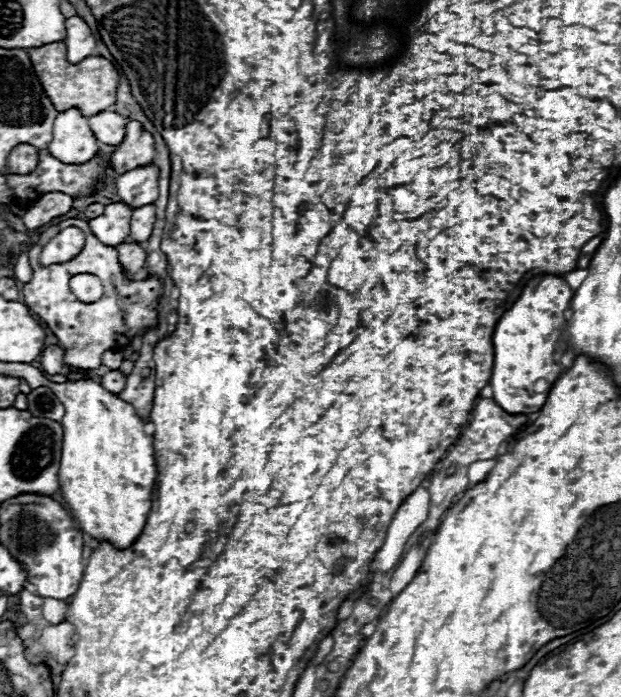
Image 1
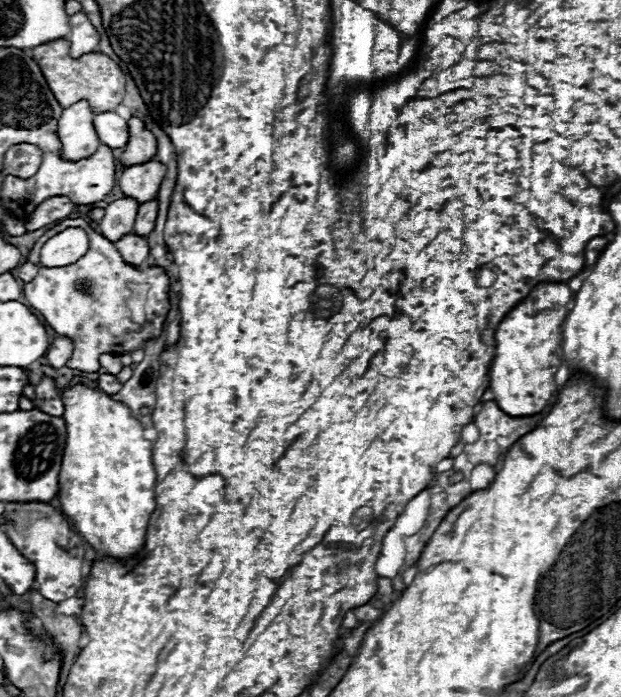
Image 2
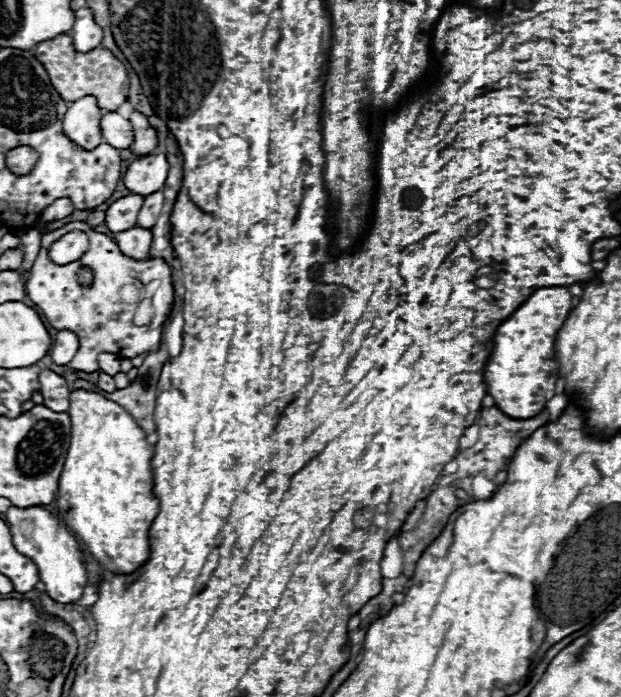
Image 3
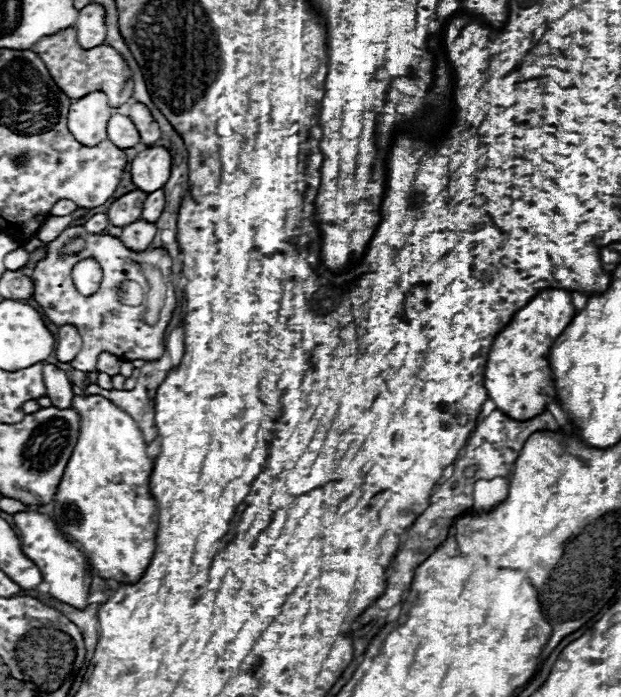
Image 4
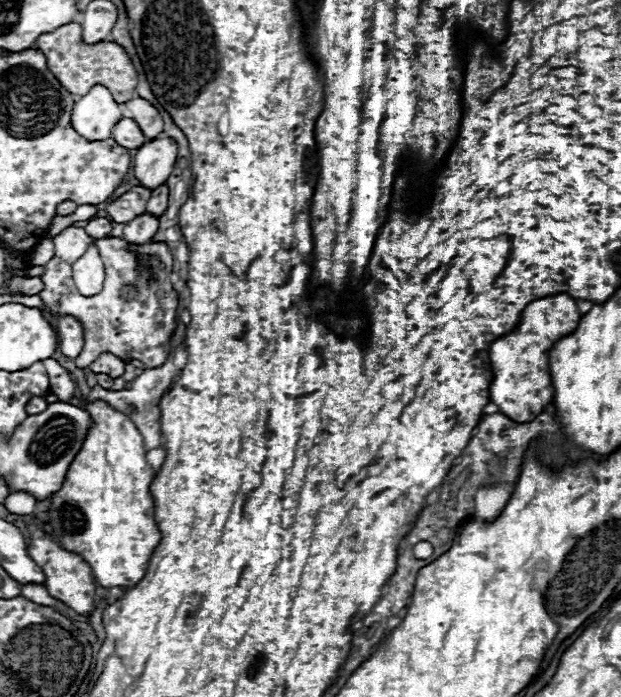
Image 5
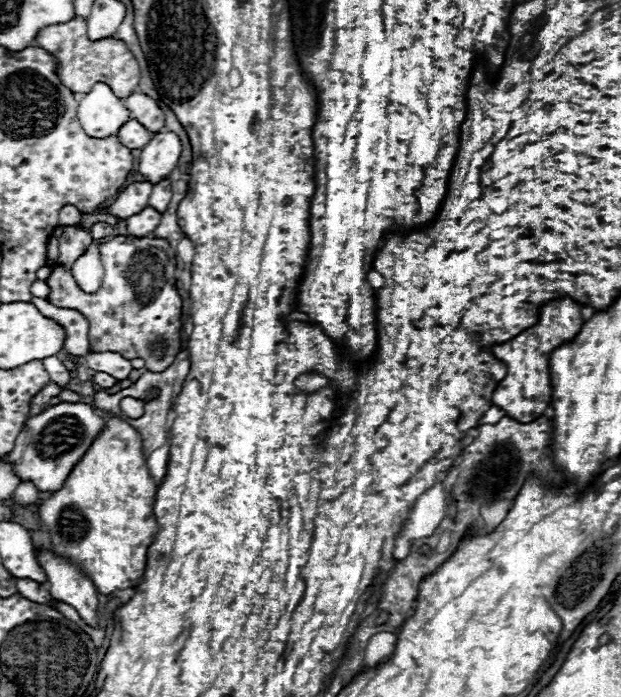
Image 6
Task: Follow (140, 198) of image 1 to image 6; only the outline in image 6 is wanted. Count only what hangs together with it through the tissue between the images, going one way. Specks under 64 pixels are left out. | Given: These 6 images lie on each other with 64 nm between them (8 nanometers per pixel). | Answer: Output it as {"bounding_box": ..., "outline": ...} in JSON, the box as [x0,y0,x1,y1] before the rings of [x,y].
{"bounding_box":[140,132,182,184],"outline":[[[158,132],[142,148],[140,172],[152,184],[168,178],[182,152],[182,142],[174,132]]]}

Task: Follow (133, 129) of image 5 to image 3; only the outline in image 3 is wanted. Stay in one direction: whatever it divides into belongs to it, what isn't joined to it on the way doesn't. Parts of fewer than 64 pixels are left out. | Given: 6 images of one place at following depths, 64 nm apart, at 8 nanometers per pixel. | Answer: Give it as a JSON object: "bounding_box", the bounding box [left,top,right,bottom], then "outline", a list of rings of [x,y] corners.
{"bounding_box":[100,112,134,150],"outline":[[[108,112],[108,114],[102,118],[100,128],[102,128],[104,140],[106,140],[110,146],[114,146],[116,150],[130,148],[132,142],[134,142],[134,130],[132,130],[130,120],[122,118],[118,112]]]}

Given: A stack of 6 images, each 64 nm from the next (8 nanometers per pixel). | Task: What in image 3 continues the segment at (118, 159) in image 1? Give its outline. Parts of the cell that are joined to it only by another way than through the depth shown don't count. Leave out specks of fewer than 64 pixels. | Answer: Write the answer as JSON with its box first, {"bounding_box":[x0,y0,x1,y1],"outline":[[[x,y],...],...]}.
{"bounding_box":[130,110,158,156],"outline":[[[134,110],[132,116],[130,116],[130,122],[134,126],[134,144],[130,146],[132,152],[136,156],[142,156],[142,154],[150,154],[150,150],[156,150],[156,146],[158,146],[158,134],[150,126],[148,118],[142,112]]]}

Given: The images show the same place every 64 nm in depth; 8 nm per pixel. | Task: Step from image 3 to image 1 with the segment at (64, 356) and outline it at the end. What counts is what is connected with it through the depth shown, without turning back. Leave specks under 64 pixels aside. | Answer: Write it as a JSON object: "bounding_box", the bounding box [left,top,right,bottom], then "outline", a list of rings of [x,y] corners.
{"bounding_box":[42,344,64,374],"outline":[[[58,344],[48,346],[42,352],[42,370],[48,374],[58,374],[64,368],[64,348]]]}

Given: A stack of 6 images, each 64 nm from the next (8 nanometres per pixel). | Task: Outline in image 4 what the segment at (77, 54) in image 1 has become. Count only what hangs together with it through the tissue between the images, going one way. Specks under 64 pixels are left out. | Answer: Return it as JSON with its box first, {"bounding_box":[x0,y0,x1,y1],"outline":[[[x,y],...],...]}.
{"bounding_box":[76,4,106,48],"outline":[[[88,4],[80,10],[76,26],[80,30],[78,44],[82,48],[94,48],[106,40],[106,8],[102,4]]]}

